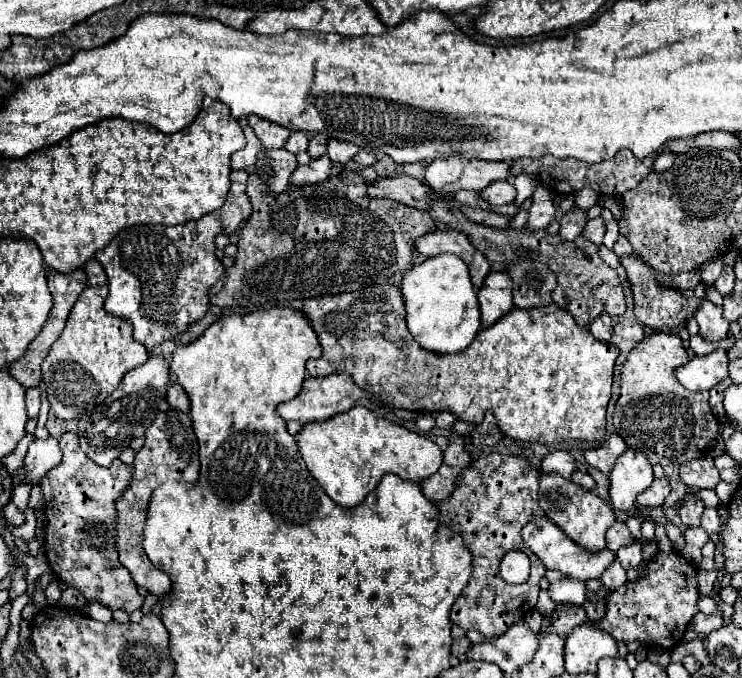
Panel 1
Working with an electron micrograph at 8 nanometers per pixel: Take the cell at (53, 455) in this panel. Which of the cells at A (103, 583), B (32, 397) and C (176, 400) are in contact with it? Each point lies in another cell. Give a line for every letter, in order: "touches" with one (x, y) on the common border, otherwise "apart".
A: touches (50, 470)
B: apart
C: apart

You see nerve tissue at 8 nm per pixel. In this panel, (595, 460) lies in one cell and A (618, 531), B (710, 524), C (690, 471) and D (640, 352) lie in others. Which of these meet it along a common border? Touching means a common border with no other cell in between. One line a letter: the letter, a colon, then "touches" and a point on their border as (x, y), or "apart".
A: apart
B: apart
C: apart
D: touches (622, 439)

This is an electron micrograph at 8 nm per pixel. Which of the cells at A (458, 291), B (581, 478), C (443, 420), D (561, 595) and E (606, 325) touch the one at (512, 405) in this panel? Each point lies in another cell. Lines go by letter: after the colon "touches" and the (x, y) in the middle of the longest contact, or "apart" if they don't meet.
A: touches (418, 342)
B: apart
C: touches (450, 413)
D: apart
E: touches (596, 337)

